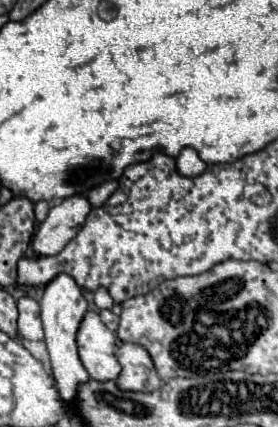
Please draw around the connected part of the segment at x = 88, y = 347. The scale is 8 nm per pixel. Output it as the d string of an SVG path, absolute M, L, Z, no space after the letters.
M94 311L86 313L76 341L78 341L80 361L92 379L102 381L102 383L108 379L112 381L118 379L122 367L114 355L116 337L112 331L104 327L98 313Z

